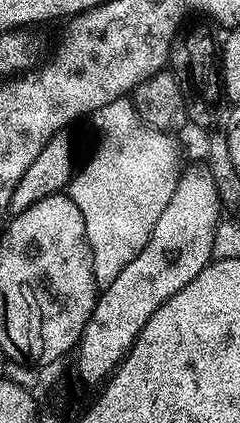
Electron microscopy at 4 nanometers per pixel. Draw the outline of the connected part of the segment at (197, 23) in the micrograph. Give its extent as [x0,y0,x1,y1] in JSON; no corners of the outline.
[168,18,223,127]

